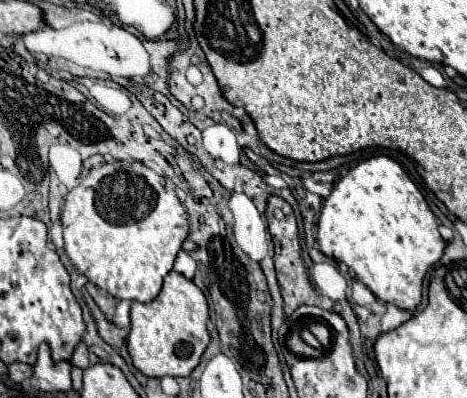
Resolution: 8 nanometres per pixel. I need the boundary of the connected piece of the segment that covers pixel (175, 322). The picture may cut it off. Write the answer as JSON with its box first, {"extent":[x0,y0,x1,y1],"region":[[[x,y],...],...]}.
{"extent":[128,271,210,377],"region":[[[170,271],[164,277],[162,291],[156,299],[148,303],[134,301],[130,317],[132,327],[128,335],[128,353],[134,367],[146,377],[188,377],[210,343],[210,333],[206,329],[210,317],[208,301],[194,281],[176,271]]]}

